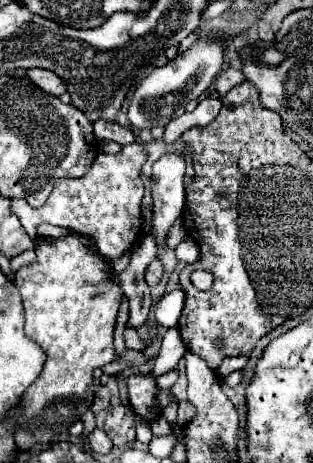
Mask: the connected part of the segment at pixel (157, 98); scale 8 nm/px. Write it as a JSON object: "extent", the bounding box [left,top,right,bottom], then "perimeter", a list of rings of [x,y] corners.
{"extent":[128,39,224,129],"perimeter":[[[198,39],[190,51],[186,51],[182,57],[176,57],[168,61],[164,67],[154,69],[136,89],[130,109],[128,109],[128,119],[132,127],[136,129],[150,129],[154,125],[166,125],[174,117],[182,115],[184,107],[188,101],[198,99],[202,93],[206,93],[214,81],[214,77],[220,71],[220,65],[224,61],[224,51],[218,41],[212,39]]]}

